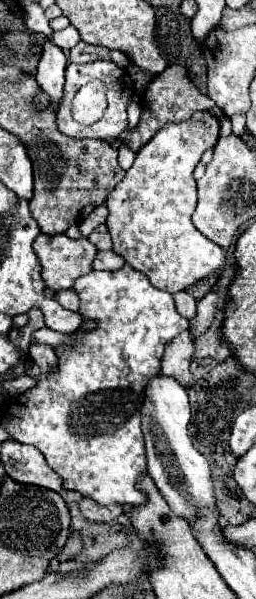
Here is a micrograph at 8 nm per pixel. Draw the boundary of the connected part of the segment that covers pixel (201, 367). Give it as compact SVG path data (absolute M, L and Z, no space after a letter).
M212 326L210 332L200 334L200 336L196 338L196 354L194 354L192 364L190 364L190 372L194 374L194 380L204 378L204 376L206 376L210 370L214 370L222 360L226 360L226 358L232 356L230 348L224 346L224 344L220 344L220 342L218 342L218 336L214 336L214 334L218 334L218 330L220 330L220 328L214 328L214 326Z

